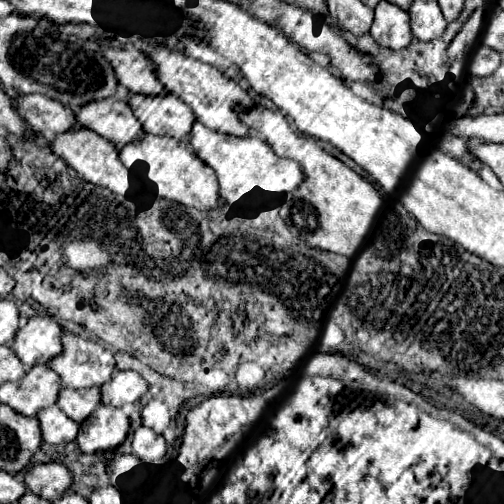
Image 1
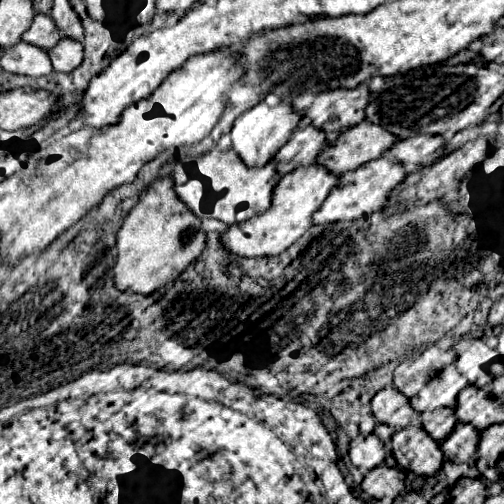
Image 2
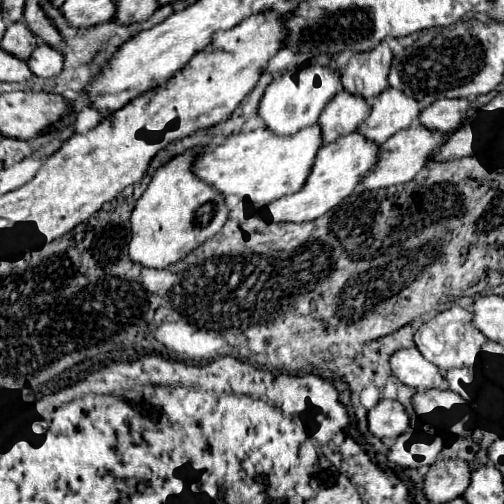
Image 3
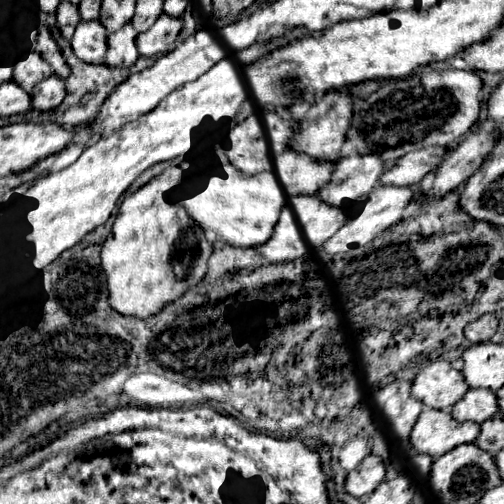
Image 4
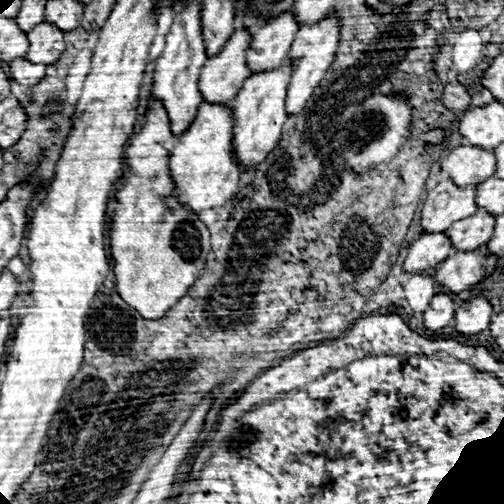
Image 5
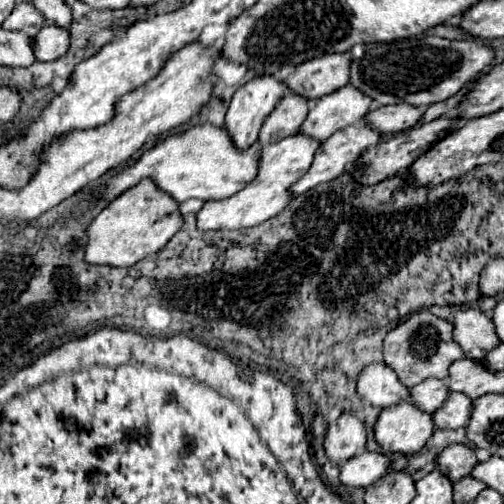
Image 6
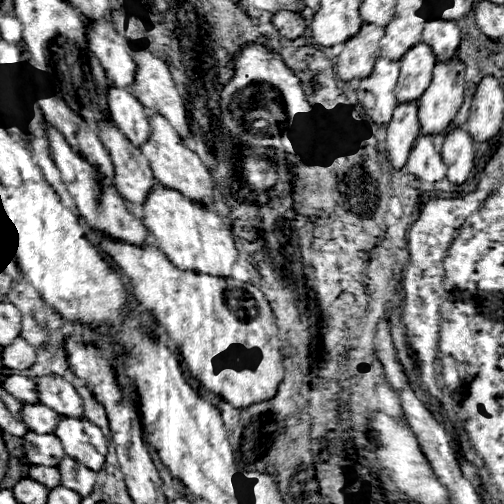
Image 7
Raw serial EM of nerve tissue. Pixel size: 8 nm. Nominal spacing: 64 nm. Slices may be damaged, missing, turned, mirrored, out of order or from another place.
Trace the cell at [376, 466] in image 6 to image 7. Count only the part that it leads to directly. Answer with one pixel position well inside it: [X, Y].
[488, 107]

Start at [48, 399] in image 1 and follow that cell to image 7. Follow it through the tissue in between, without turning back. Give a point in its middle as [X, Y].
[402, 32]

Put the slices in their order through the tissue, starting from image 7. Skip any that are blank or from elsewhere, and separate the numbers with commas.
7, 5, 1, 4, 3, 2, 6

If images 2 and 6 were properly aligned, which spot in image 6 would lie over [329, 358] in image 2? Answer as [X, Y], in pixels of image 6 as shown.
[317, 317]

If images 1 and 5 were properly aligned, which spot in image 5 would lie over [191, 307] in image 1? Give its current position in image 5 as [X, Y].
[331, 235]

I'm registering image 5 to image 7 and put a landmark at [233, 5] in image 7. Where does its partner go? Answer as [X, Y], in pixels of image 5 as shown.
[437, 46]

